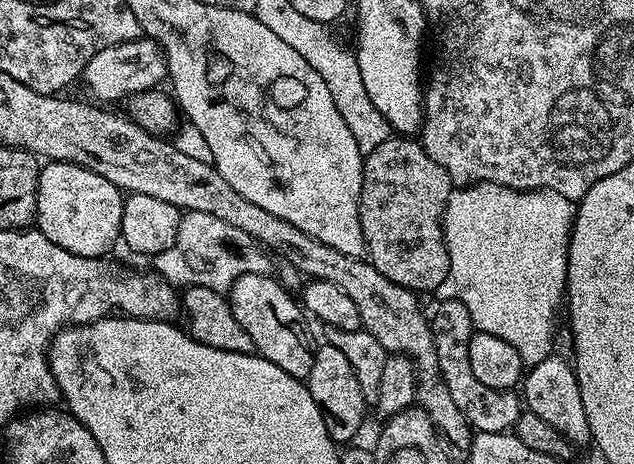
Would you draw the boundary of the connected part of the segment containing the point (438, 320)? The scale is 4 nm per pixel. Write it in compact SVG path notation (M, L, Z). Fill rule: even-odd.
M441 299L438 307L431 311L431 326L435 353L432 358L440 361L439 375L443 377L443 385L447 385L447 393L451 393L451 404L463 417L467 417L470 428L474 432L487 433L508 432L516 428L517 418L523 412L523 399L516 390L496 391L491 385L483 385L475 373L471 373L471 357L469 346L475 333L471 313L467 313L467 305L457 299Z

